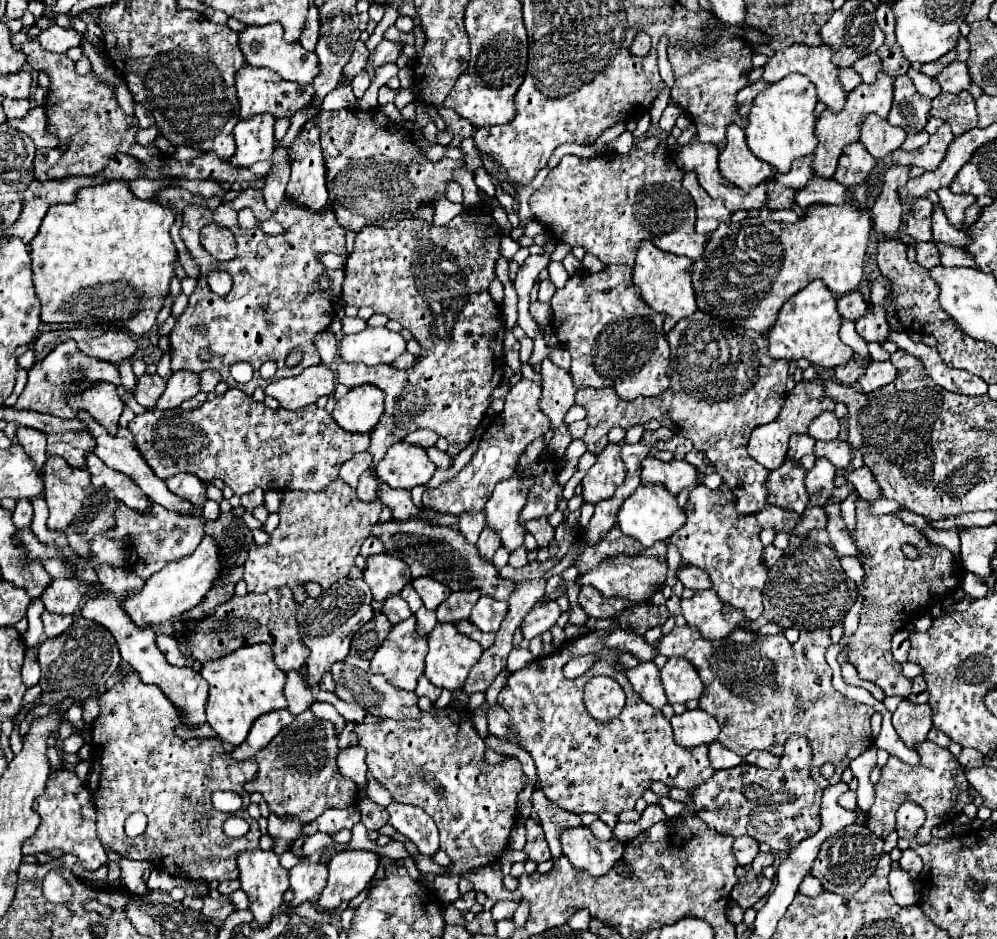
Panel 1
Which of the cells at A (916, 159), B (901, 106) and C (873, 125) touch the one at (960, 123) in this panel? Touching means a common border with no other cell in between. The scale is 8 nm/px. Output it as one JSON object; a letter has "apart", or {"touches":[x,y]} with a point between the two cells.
{"A":{"touches":[950,128]},"B":{"touches":[930,108]},"C":"apart"}

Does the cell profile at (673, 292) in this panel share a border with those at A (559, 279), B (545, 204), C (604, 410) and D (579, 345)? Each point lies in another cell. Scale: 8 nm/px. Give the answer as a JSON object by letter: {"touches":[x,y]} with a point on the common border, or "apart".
{"A":"apart","B":{"touches":[659,249]},"C":{"touches":[681,319]},"D":{"touches":[645,302]}}

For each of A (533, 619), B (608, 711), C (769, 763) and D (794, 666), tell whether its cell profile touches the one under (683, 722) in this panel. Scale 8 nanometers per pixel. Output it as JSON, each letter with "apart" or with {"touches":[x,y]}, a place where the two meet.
{"A":"apart","B":"apart","C":"apart","D":{"touches":[715,719]}}

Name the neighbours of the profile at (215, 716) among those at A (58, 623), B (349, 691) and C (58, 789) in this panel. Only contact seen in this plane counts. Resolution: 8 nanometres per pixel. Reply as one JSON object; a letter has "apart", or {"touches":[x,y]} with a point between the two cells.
{"A":"apart","B":"apart","C":"apart"}

